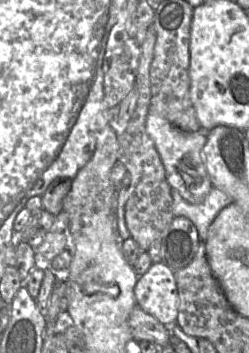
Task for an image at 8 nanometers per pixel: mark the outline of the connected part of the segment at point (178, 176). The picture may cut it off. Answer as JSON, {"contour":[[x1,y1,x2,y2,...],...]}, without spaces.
{"contour":[[152,111,147,114,146,131,160,155,166,179,171,188,176,190,190,204,202,203,213,187,203,161,206,132,203,130,199,132,181,131]]}

